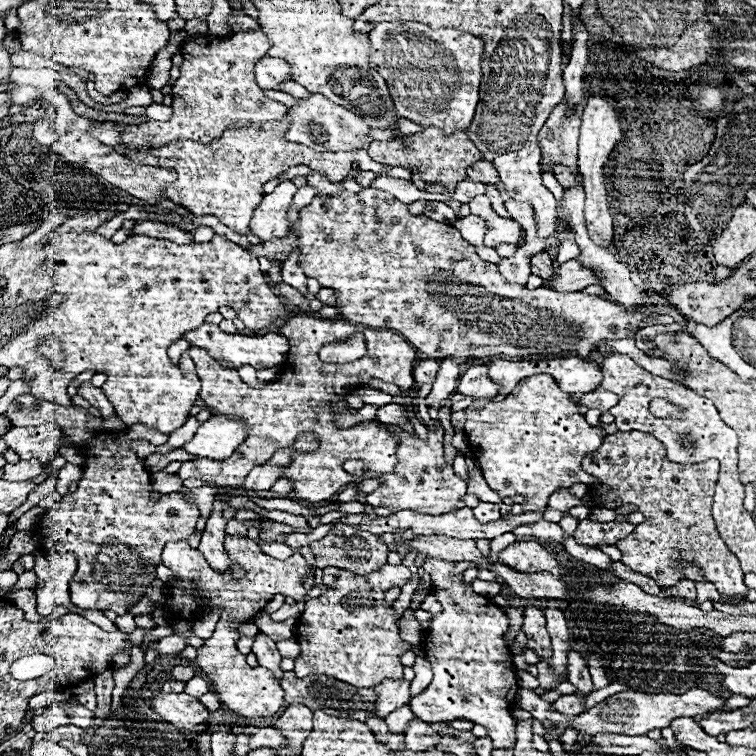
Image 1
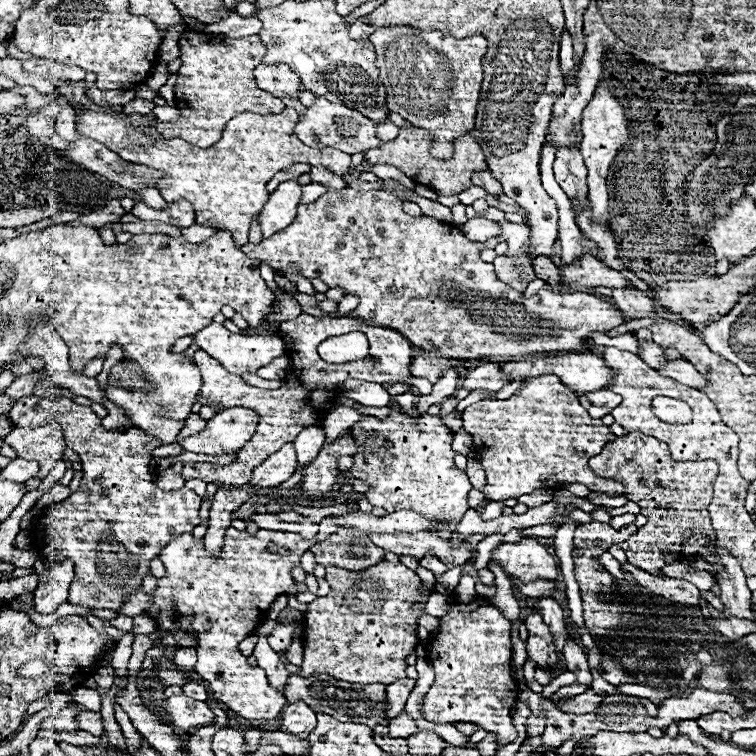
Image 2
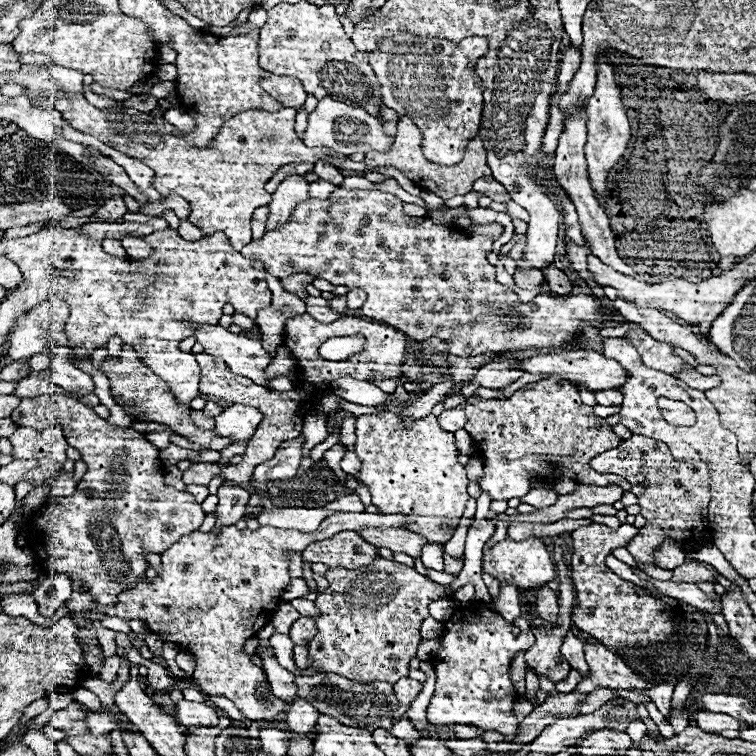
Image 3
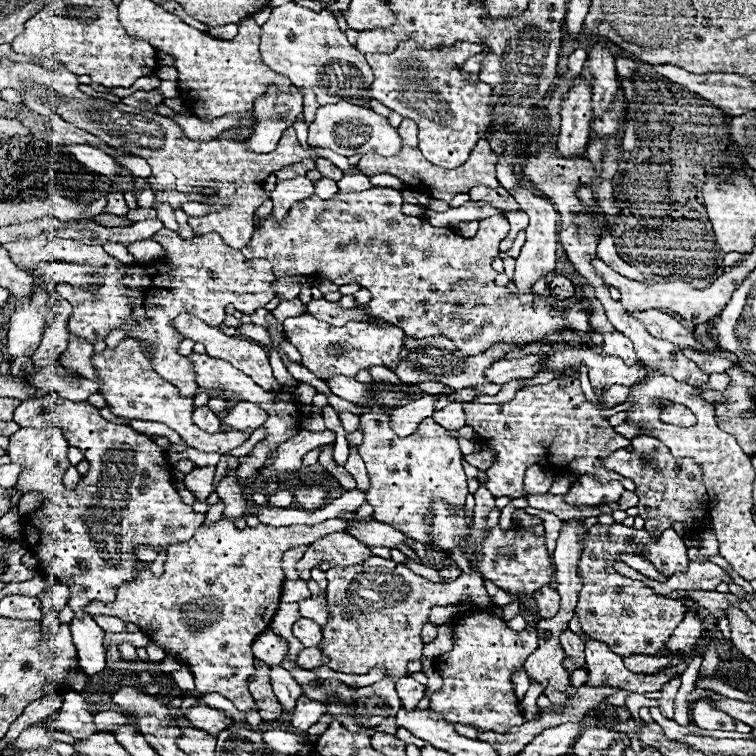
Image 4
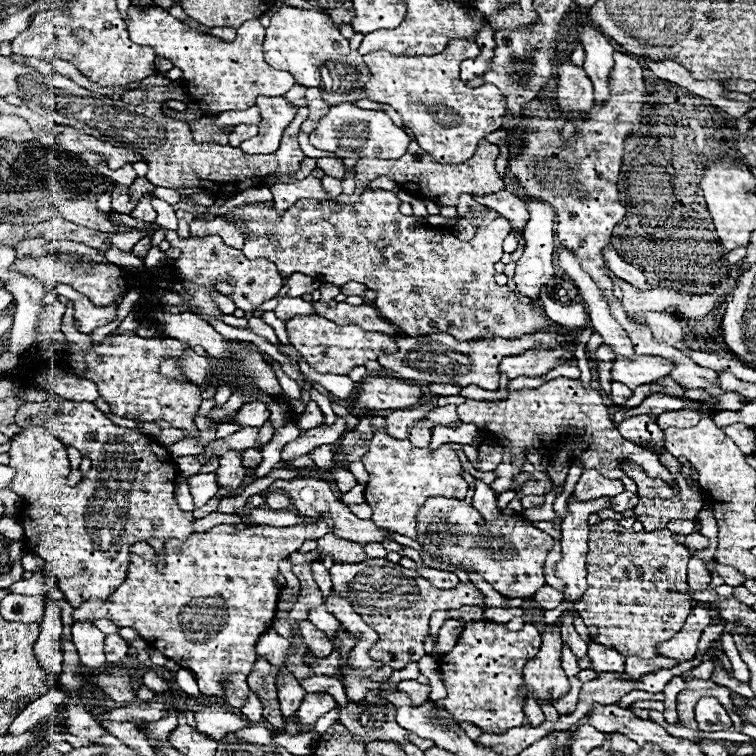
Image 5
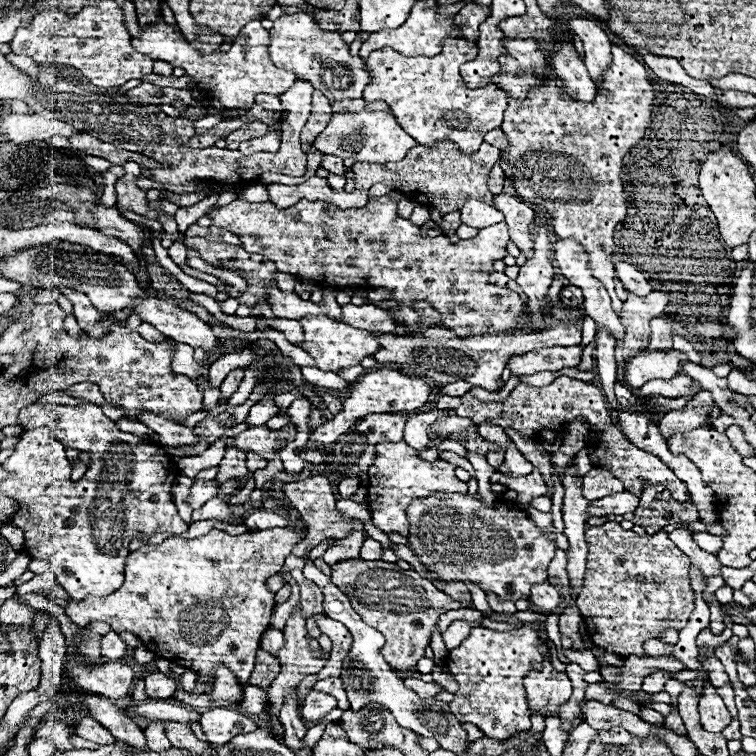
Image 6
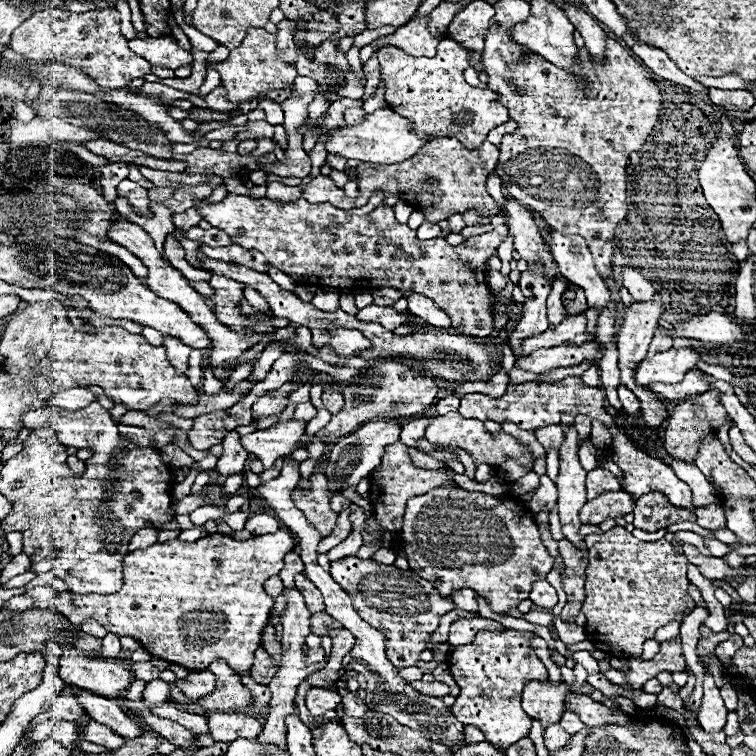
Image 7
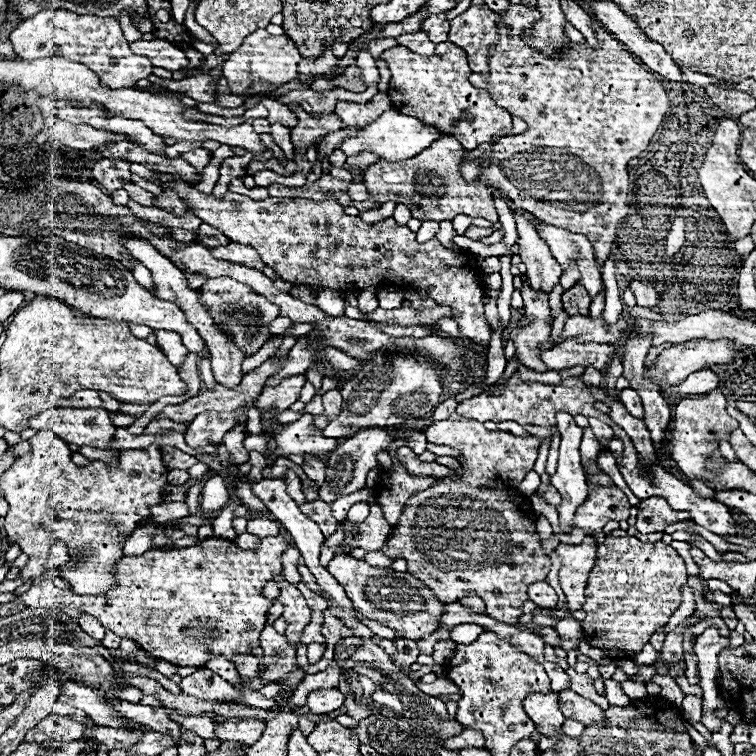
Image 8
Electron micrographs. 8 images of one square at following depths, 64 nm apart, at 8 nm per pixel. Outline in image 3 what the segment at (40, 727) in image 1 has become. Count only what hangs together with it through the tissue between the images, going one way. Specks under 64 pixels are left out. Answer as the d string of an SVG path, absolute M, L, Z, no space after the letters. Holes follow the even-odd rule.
M72 700L68 706L66 706L66 710L58 710L54 716L52 716L52 720L50 720L50 724L56 728L56 730L66 730L68 732L68 736L78 736L78 734L88 734L90 730L88 730L88 726L86 726L86 710L84 710L84 706L80 704L80 702L76 702L76 700Z

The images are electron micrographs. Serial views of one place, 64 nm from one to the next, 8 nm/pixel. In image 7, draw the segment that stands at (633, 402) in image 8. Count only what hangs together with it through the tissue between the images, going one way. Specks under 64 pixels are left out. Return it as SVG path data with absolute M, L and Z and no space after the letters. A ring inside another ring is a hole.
M618 386L618 396L628 416L640 416L640 400L634 396L632 390L628 390L626 386Z

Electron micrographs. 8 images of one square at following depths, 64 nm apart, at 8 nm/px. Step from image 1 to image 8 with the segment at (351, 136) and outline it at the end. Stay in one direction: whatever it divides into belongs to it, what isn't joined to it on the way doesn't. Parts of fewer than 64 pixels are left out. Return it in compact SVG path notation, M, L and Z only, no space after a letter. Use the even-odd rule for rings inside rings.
M388 110L388 112L380 114L372 124L368 124L356 138L348 138L338 148L342 152L346 152L346 156L356 156L362 150L368 150L368 152L378 154L382 160L396 162L396 160L404 160L404 158L412 158L412 156L420 154L420 150L428 148L432 142L436 142L442 136L444 136L444 132L440 132L434 126L428 126L428 124L424 124L412 116L400 114L396 110Z

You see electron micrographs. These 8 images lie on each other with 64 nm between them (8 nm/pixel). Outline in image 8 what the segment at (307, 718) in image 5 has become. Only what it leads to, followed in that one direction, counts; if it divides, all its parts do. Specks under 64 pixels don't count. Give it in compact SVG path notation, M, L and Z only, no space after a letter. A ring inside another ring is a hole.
M326 688L326 690L314 690L308 696L308 708L312 714L326 714L334 712L344 704L344 694L338 688Z

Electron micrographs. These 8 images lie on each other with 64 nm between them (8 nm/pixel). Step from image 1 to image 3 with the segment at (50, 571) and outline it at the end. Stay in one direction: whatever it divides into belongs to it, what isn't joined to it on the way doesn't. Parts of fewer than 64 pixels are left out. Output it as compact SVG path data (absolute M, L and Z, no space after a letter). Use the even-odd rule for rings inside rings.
M64 574L42 576L40 588L34 592L34 598L38 602L40 614L52 618L54 612L62 608L64 602L70 598L70 578Z

